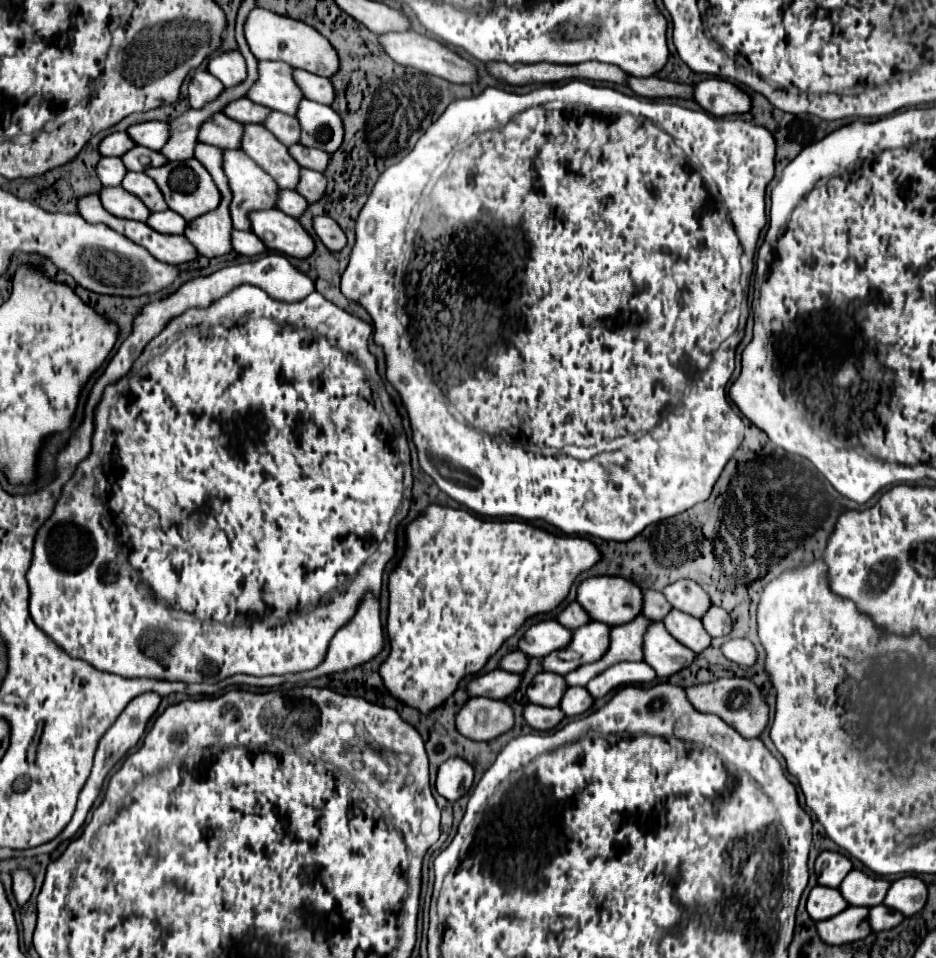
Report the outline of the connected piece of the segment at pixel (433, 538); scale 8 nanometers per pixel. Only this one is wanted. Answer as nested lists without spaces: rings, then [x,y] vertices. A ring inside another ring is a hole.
[[[430,504],[412,524],[406,526],[406,548],[404,556],[400,558],[398,566],[390,572],[388,578],[388,590],[390,590],[390,606],[388,606],[388,642],[390,642],[390,654],[388,658],[380,664],[380,676],[386,686],[386,690],[404,706],[416,708],[418,712],[430,714],[434,708],[440,708],[458,688],[460,680],[472,674],[478,674],[490,656],[494,656],[500,646],[516,634],[516,630],[532,616],[536,614],[548,614],[554,608],[558,608],[564,598],[568,596],[574,580],[590,570],[594,564],[598,564],[602,558],[600,550],[596,548],[594,542],[580,538],[580,536],[568,536],[568,534],[552,534],[540,526],[532,526],[524,520],[488,520],[488,518],[478,518],[468,510],[462,508],[450,508],[450,506],[440,506],[440,504]]]

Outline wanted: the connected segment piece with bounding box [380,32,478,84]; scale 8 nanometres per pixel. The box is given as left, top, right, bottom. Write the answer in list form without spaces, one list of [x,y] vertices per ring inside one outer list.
[[[388,32],[388,34],[380,36],[380,42],[382,42],[384,50],[388,52],[388,56],[396,64],[412,66],[420,72],[434,74],[434,76],[444,78],[444,80],[454,82],[454,84],[472,84],[472,82],[478,80],[478,70],[470,60],[458,56],[456,52],[452,52],[448,46],[444,46],[442,42],[438,42],[434,38],[428,38],[428,36],[422,36],[422,34],[416,34],[416,32],[400,32],[400,34]]]

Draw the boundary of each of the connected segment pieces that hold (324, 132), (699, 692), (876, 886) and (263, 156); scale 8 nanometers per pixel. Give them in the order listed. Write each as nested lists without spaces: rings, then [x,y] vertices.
[[[302,100],[298,108],[298,120],[302,124],[302,144],[320,148],[324,152],[336,152],[344,140],[342,118],[324,104]]]
[[[720,678],[716,682],[692,686],[686,690],[686,694],[696,710],[720,716],[726,724],[738,730],[744,738],[758,738],[768,724],[768,704],[760,688],[748,678]]]
[[[860,870],[848,872],[848,876],[840,884],[842,896],[852,906],[866,906],[866,908],[882,904],[888,888],[890,888],[888,880],[882,880],[882,878],[876,878],[876,876],[868,876],[866,872],[860,872]]]
[[[262,124],[244,126],[242,150],[256,160],[256,164],[268,172],[280,188],[296,190],[300,182],[300,164],[288,154],[288,148],[268,132]]]

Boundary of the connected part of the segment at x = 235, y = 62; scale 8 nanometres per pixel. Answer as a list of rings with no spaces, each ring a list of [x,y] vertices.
[[[224,52],[210,60],[208,72],[216,76],[226,88],[232,88],[246,80],[246,62],[238,52]]]

